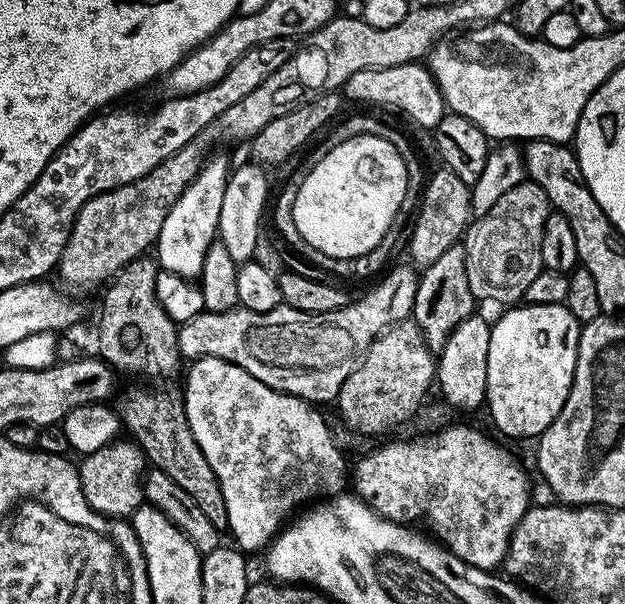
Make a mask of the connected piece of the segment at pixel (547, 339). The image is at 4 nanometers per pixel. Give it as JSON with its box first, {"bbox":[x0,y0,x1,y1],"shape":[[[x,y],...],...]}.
{"bbox":[486,302,582,439],"shape":[[[535,302],[533,304],[514,304],[507,314],[502,314],[490,328],[488,340],[488,388],[486,406],[494,426],[510,438],[537,439],[556,420],[560,408],[570,391],[578,355],[578,337],[582,326],[572,316],[567,306]]]}

